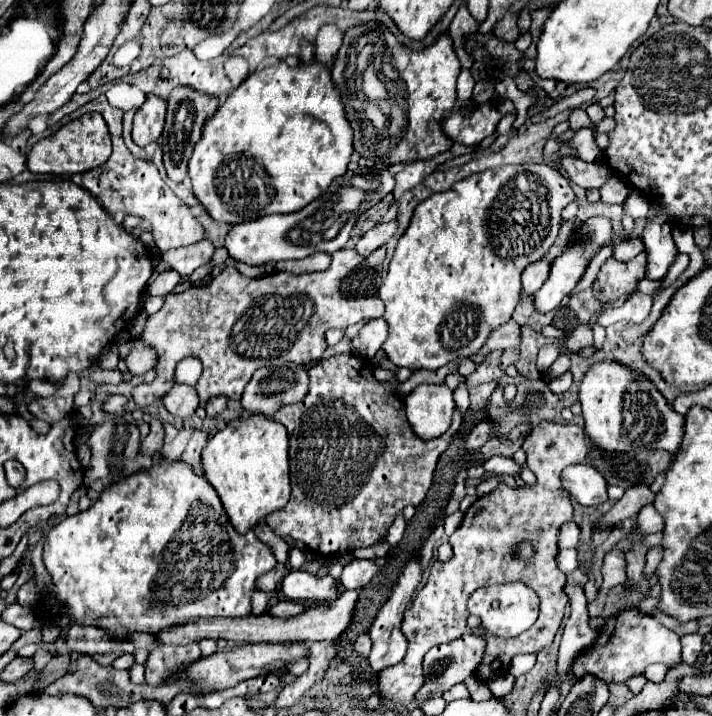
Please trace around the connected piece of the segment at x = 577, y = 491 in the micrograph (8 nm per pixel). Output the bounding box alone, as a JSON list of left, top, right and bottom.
[562,465,608,505]

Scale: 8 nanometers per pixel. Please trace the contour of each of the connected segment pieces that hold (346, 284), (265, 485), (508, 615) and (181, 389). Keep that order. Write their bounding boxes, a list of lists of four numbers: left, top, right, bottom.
[[340,247,386,297],[202,413,290,531],[468,583,538,639],[162,385,200,419]]

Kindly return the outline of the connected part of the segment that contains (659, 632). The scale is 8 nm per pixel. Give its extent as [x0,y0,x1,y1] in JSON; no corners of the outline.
[572,611,682,683]

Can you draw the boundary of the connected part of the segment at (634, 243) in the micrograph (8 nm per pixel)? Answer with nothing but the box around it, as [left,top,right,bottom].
[614,237,644,261]

